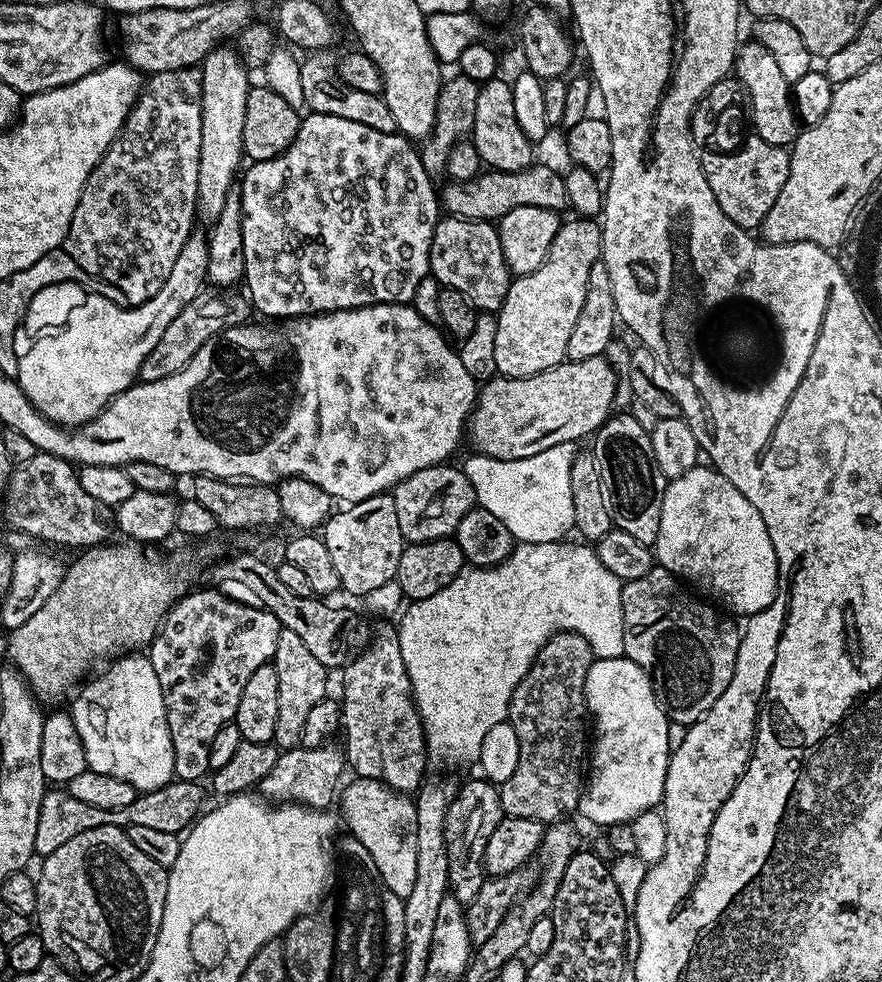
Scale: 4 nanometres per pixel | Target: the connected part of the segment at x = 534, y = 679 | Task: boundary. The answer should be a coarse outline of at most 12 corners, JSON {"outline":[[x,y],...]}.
{"outline":[[586,638],[542,646],[510,698],[505,816],[579,809],[590,744]]}

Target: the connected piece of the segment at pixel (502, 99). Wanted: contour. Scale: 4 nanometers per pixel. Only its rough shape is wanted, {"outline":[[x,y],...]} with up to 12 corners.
{"outline":[[507,79],[480,85],[470,139],[498,172],[532,167]]}

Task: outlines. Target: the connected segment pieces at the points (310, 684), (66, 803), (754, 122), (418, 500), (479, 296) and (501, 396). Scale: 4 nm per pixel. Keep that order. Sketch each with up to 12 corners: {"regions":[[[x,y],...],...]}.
{"regions":[[[280,630],[274,741],[300,744],[330,672],[294,630]],[[173,779],[122,810],[98,810],[63,787],[45,791],[36,856],[54,854],[82,830],[109,824],[183,833],[204,792]],[[755,42],[736,49],[750,128],[779,148],[798,135],[778,61]],[[431,464],[391,493],[408,544],[449,539],[476,504],[463,467]],[[445,215],[428,270],[484,314],[514,279],[497,225]],[[604,356],[497,374],[466,425],[481,456],[580,442],[613,415]]]}

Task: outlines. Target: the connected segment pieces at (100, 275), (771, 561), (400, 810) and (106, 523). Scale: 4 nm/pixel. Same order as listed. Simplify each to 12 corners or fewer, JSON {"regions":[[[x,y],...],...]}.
{"regions":[[[200,72],[147,77],[62,245],[132,306],[197,219]],[[711,466],[667,481],[654,560],[729,613],[780,580],[762,514]],[[377,779],[341,789],[340,814],[400,899],[418,868],[415,801]],[[37,452],[2,500],[10,527],[85,550],[113,509],[68,461]]]}

